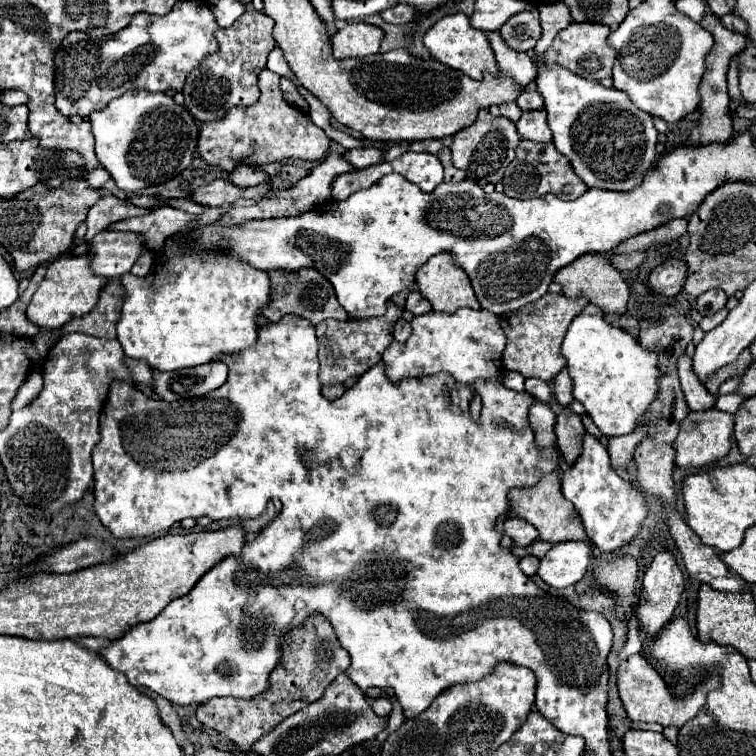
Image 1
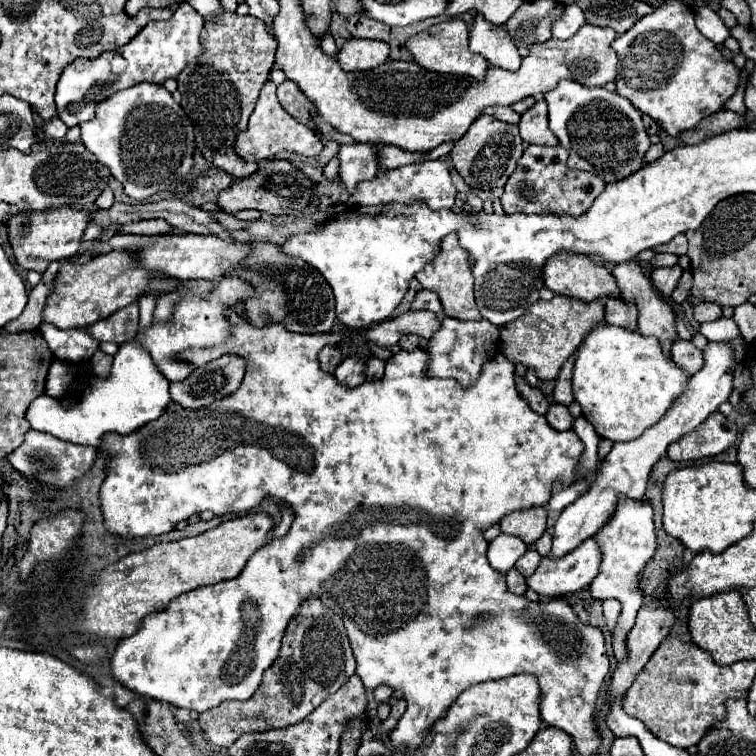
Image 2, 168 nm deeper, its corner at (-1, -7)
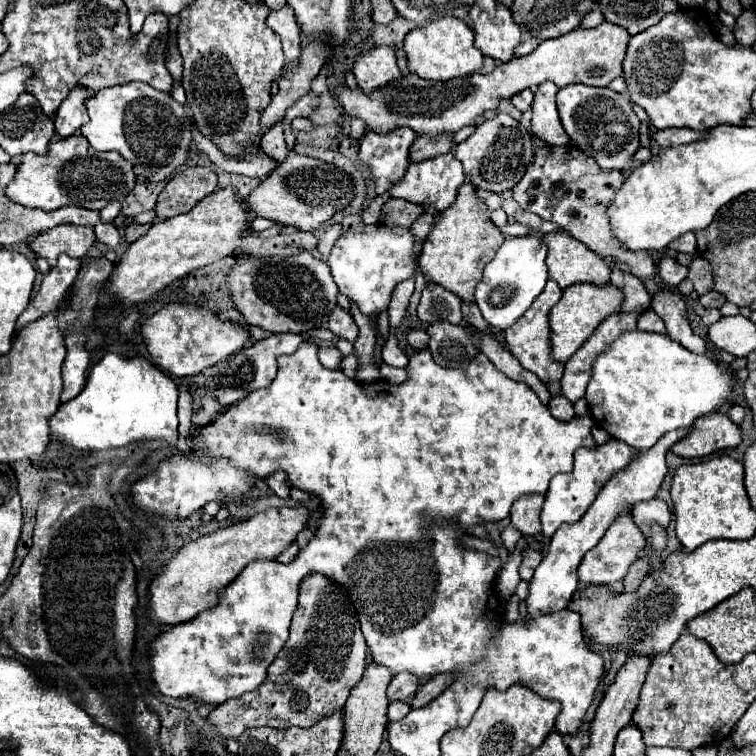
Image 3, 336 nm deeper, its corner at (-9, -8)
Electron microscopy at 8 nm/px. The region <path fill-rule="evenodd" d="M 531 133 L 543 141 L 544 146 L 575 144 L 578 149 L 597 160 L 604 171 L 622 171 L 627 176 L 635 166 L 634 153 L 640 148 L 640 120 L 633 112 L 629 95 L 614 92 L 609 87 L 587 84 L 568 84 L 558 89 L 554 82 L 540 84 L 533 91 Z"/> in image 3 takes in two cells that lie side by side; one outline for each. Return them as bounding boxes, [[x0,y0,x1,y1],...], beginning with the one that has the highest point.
[[531,82,571,146],[556,83,641,176]]

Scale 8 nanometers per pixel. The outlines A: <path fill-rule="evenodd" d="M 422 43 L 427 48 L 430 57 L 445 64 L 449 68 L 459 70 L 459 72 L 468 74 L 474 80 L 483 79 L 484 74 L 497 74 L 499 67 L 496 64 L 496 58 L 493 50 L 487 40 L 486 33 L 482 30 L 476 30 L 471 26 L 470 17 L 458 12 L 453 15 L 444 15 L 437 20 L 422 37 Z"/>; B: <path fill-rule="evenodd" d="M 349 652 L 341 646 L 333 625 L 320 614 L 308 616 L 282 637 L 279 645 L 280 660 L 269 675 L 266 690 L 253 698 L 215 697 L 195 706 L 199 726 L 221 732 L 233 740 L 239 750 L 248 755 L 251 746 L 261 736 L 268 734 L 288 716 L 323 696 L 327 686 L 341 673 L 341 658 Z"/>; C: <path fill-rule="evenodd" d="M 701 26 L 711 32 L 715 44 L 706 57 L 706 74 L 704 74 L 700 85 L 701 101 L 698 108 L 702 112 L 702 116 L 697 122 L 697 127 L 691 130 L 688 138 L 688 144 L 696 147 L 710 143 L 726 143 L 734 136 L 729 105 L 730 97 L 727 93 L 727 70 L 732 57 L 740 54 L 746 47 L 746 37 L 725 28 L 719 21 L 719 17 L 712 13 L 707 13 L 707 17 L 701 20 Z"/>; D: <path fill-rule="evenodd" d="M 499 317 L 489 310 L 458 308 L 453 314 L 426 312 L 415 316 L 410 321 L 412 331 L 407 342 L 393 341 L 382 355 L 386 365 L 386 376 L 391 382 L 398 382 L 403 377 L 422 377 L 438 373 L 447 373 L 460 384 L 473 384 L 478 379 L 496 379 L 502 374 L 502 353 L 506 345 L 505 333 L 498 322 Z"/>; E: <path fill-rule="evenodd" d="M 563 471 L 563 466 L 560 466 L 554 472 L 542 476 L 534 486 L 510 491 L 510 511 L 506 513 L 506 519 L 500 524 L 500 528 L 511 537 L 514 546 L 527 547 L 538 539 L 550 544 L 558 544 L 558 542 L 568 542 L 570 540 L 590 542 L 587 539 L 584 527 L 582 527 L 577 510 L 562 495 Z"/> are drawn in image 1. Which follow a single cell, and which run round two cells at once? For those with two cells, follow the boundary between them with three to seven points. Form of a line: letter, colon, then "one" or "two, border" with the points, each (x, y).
A: one
B: one
C: one
D: one
E: two, border (506, 517), (522, 517), (536, 529), (538, 538)

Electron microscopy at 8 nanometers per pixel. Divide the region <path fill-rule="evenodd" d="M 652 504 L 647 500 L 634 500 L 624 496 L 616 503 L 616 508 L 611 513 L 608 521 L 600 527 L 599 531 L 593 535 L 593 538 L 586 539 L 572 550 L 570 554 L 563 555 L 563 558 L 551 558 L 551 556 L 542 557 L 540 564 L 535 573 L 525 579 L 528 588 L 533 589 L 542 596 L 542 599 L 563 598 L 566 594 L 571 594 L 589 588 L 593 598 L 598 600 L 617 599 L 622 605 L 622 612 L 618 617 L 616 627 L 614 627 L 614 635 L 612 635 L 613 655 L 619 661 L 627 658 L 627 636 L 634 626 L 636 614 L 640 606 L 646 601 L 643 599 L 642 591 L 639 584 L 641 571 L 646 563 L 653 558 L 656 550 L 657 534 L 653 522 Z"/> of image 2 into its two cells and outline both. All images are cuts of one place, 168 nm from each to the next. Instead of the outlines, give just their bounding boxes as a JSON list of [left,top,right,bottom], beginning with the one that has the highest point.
[[589,496,657,662],[525,538,601,599]]

